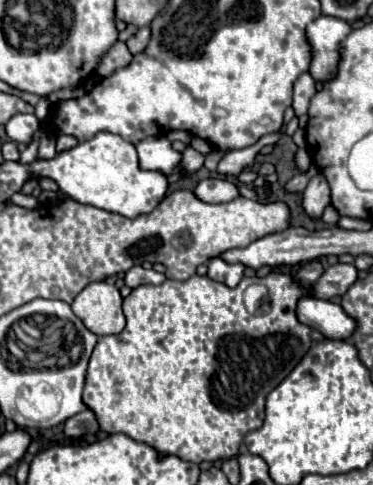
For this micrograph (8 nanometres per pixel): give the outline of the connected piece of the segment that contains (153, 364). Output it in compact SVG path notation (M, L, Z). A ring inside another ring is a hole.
M269 273L265 279L243 279L235 289L229 289L223 283L217 283L209 277L199 277L193 275L187 281L163 281L161 285L139 285L137 289L133 289L129 293L129 297L123 299L123 313L127 319L125 329L119 335L109 335L109 337L99 337L91 361L89 361L89 369L87 369L87 381L85 381L85 389L83 389L83 403L95 413L97 421L99 421L99 429L105 433L125 433L127 437L135 439L137 443L147 443L149 447L155 447L155 451L159 451L159 455L177 455L183 461L191 461L191 463L203 463L203 461L219 461L219 459L231 459L239 453L241 441L243 437L253 431L259 429L263 425L263 417L265 417L265 397L291 373L291 369L303 359L303 355L309 351L311 347L311 329L303 323L297 321L295 315L295 305L299 301L299 297L307 295L307 289L301 289L295 279L291 275L283 275L283 273ZM251 283L265 283L265 287L269 289L271 295L271 311L267 315L251 315L245 311L243 307L243 291L247 285Z

